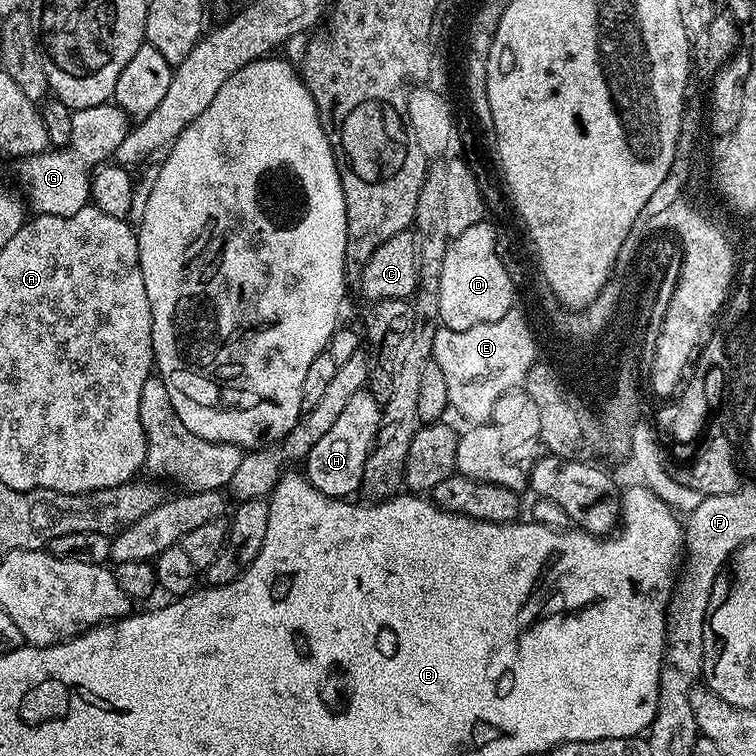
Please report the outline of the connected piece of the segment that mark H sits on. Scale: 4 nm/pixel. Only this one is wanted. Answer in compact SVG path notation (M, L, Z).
M367 390L354 394L354 398L346 402L334 426L330 426L329 432L315 444L314 450L310 450L302 462L302 474L310 486L314 486L314 490L333 498L352 498L355 492L361 491L366 458L380 429L381 407L381 401Z

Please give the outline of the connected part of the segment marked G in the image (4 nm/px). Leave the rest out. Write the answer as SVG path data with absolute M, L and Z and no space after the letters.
M114 102L75 109L72 121L74 130L70 130L70 142L65 148L40 152L19 161L27 207L41 216L69 216L89 207L93 171L113 159L130 129L130 117Z

